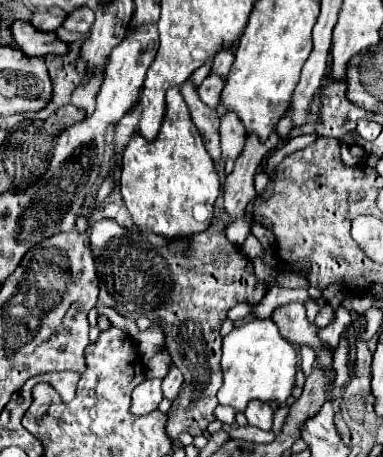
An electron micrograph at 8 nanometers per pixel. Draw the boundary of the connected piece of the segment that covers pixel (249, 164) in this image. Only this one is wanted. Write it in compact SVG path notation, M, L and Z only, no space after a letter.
M272 132L264 144L254 134L250 134L246 138L246 146L244 146L240 158L236 160L232 174L228 174L226 182L224 182L224 210L230 218L238 220L246 214L248 204L256 198L254 174L256 174L262 158L272 148L276 148L278 142L280 142L280 138L276 132Z

